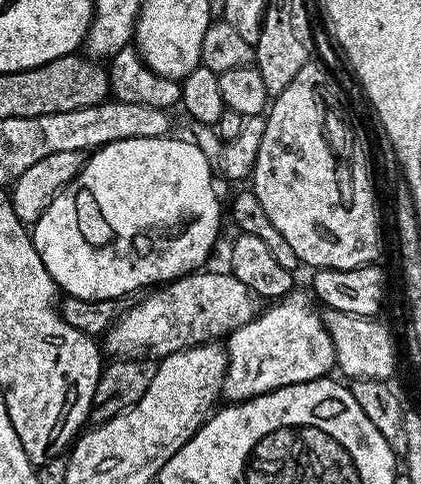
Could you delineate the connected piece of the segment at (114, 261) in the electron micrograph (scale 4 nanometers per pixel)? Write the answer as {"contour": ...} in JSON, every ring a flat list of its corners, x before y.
{"contour":[[160,137,158,139,126,139,113,141,109,145,92,150,86,156,84,165,73,180,72,189,64,189,56,195,55,200,40,213,40,217,33,224,33,238,35,248,45,261,45,269,55,278,56,288,60,292,81,297,82,299,121,299,130,296,130,291,142,292,144,289,154,288,156,285,166,285,172,279,179,279,182,275,190,275,198,271,211,255,215,242,219,239,219,199,215,196,215,183,211,180,213,163,207,160,207,155,195,143,186,143,183,139]]}

